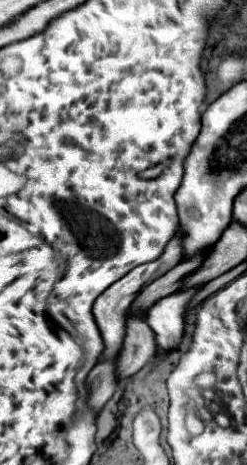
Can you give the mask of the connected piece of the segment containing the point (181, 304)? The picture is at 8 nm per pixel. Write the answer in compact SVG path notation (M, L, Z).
M188 287L178 289L172 295L166 295L158 299L146 313L146 319L150 321L150 327L154 327L154 333L158 335L158 351L170 351L176 349L182 333L184 333L184 313L188 309L188 303L202 287Z

